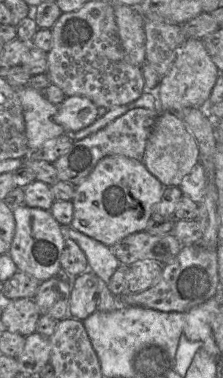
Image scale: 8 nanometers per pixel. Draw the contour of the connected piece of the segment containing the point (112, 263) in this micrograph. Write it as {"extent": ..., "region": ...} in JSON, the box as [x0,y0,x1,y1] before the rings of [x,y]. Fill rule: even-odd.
{"extent":[63,226,121,284],"region":[[[71,226],[63,227],[64,234],[73,239],[85,253],[89,269],[106,284],[121,264],[112,248],[79,232]]]}

